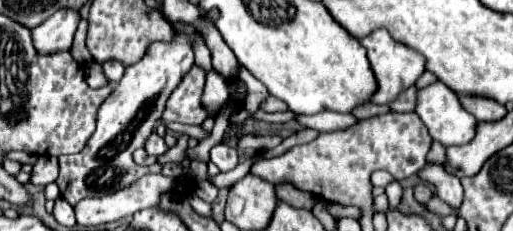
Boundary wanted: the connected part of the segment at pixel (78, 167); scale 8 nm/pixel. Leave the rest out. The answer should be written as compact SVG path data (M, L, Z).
M175 21L175 39L171 43L151 43L147 47L143 59L131 67L127 67L123 79L117 83L113 93L105 99L97 113L97 129L93 137L87 141L85 149L75 155L59 157L59 177L57 185L61 197L65 197L71 205L79 203L85 197L99 197L113 193L121 187L131 185L139 177L147 173L159 173L161 167L139 167L133 161L133 151L145 147L147 135L153 133L155 125L161 121L163 109L171 91L181 83L183 75L193 67L193 35L185 33L187 23Z

